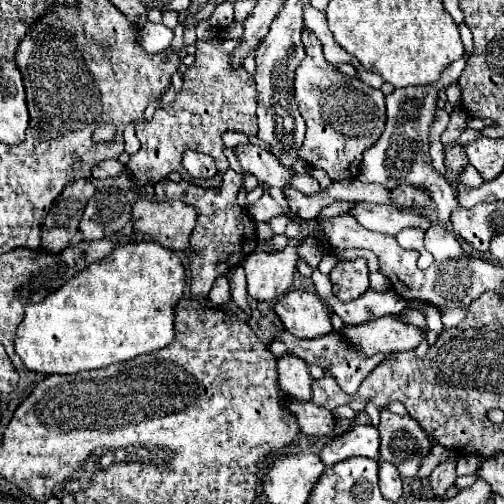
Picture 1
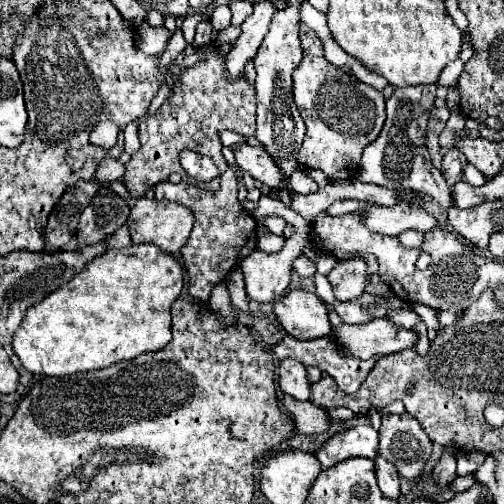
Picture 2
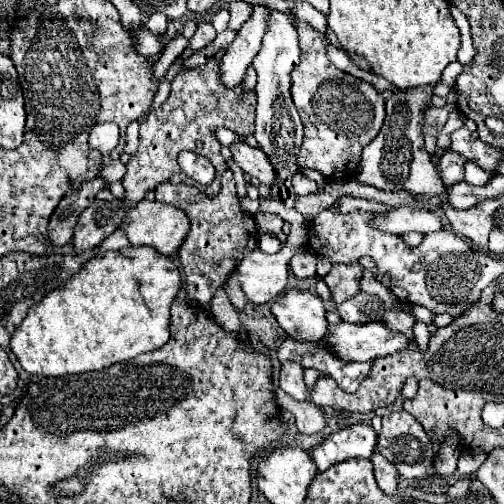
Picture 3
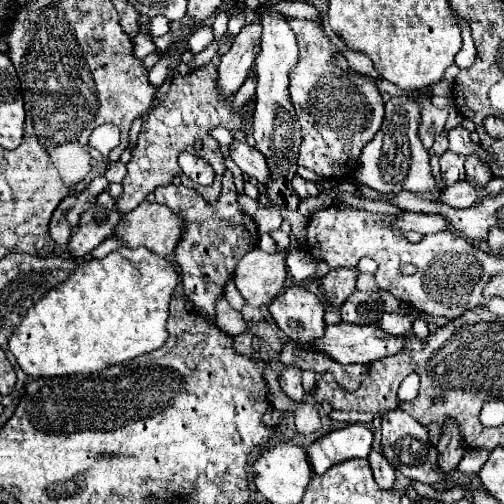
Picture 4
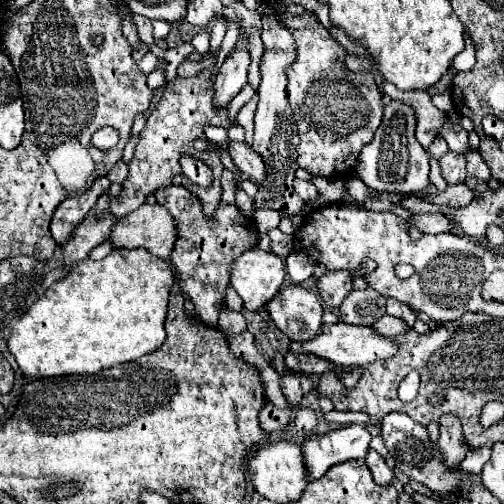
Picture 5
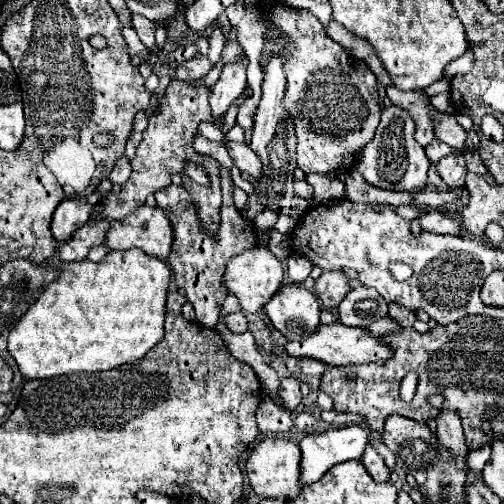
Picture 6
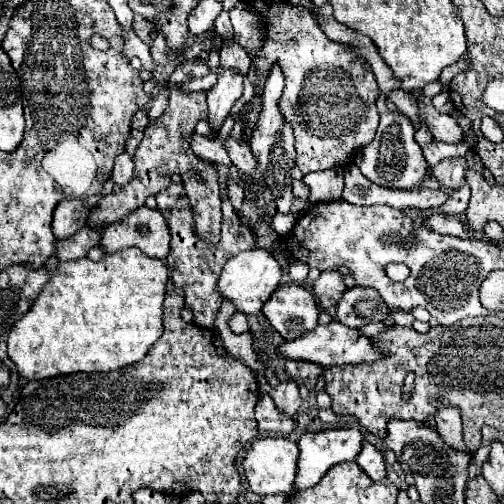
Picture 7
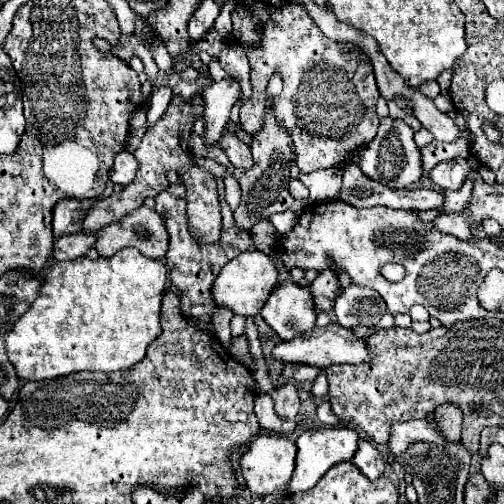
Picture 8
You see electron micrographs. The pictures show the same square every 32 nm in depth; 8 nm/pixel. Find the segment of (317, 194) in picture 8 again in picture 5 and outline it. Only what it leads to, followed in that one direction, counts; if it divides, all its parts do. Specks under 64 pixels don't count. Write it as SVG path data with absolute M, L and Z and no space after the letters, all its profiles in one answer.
M314 178L312 180L318 188L318 198L324 202L340 202L344 192L344 180L340 178Z

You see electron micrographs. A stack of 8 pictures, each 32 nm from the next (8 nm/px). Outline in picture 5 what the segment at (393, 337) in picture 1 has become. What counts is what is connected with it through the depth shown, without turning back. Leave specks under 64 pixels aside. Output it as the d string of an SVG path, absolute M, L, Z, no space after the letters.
M338 322L332 326L322 326L322 332L304 344L292 342L290 350L304 352L304 354L316 354L320 358L326 358L326 360L330 360L334 364L342 364L342 366L366 366L374 360L394 356L394 352L398 352L398 344L394 338L388 338L388 336L376 332L372 326L352 326L352 324Z

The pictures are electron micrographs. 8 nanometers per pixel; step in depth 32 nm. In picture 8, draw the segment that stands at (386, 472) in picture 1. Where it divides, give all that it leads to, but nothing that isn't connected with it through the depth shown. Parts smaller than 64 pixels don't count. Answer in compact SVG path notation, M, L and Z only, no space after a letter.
M362 438L358 442L358 452L352 458L352 462L360 468L360 472L364 476L368 476L370 480L378 480L384 474L384 460L382 454L378 452L376 446L372 446L366 438Z

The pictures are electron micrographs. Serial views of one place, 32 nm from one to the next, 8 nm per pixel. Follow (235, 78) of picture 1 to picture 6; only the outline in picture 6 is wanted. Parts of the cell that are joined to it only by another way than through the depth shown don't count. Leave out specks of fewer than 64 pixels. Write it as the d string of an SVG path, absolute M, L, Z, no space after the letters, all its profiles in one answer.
M174 78L168 88L166 94L158 106L156 112L150 114L148 118L148 126L142 132L142 142L136 148L136 156L130 160L132 164L132 176L128 178L128 182L122 186L120 194L108 194L106 202L104 202L104 216L110 220L122 220L126 214L134 212L138 206L142 206L146 202L146 198L154 192L158 192L160 188L166 188L170 184L170 176L172 174L182 174L184 172L184 162L190 160L194 164L200 164L208 170L210 174L210 186L198 186L194 184L188 176L182 174L184 178L184 188L190 192L190 196L194 196L192 200L198 204L198 212L202 214L200 218L206 222L204 226L208 226L212 230L212 226L218 226L218 210L222 204L222 196L220 196L220 162L194 152L192 148L192 140L200 134L198 126L200 122L212 122L222 126L224 124L224 116L220 116L220 120L212 118L212 110L208 108L208 96L210 96L210 88L206 84L196 84L196 80L178 80Z

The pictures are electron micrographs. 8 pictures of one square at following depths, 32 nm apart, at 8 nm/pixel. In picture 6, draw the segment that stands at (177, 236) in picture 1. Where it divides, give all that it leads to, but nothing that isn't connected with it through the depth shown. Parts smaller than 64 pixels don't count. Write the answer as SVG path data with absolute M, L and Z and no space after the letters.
M142 204L124 220L114 222L106 236L106 244L110 246L110 250L140 248L160 260L168 260L172 242L174 230L168 214L160 206L152 208L148 204Z

